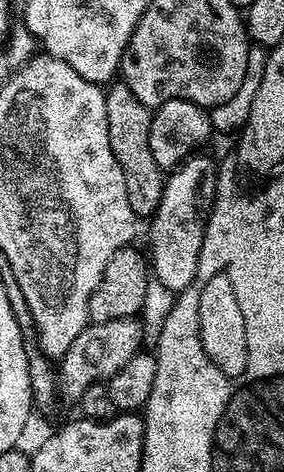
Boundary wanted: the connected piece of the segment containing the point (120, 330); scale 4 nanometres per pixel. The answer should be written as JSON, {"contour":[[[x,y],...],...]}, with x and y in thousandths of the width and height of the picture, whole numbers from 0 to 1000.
{"contour":[[[486,676],[415,678],[412,682],[310,684],[306,693],[257,716],[257,733],[229,742],[204,765],[208,835],[225,850],[275,852],[299,826],[331,814],[359,814],[391,803],[454,758],[479,754],[507,735],[504,691]]]}

